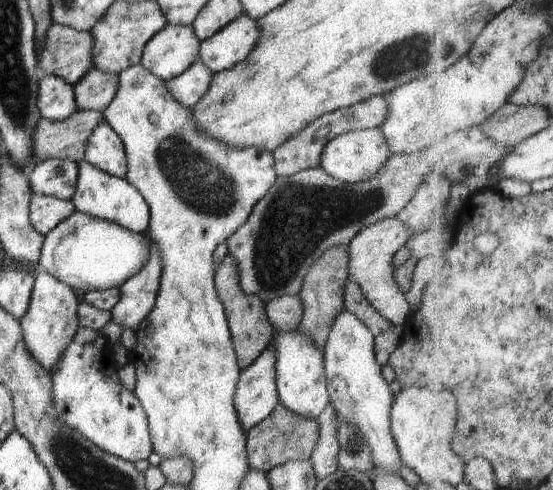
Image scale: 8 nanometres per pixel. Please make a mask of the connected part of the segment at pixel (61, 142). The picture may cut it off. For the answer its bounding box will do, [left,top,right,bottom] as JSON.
[35,110,103,163]

